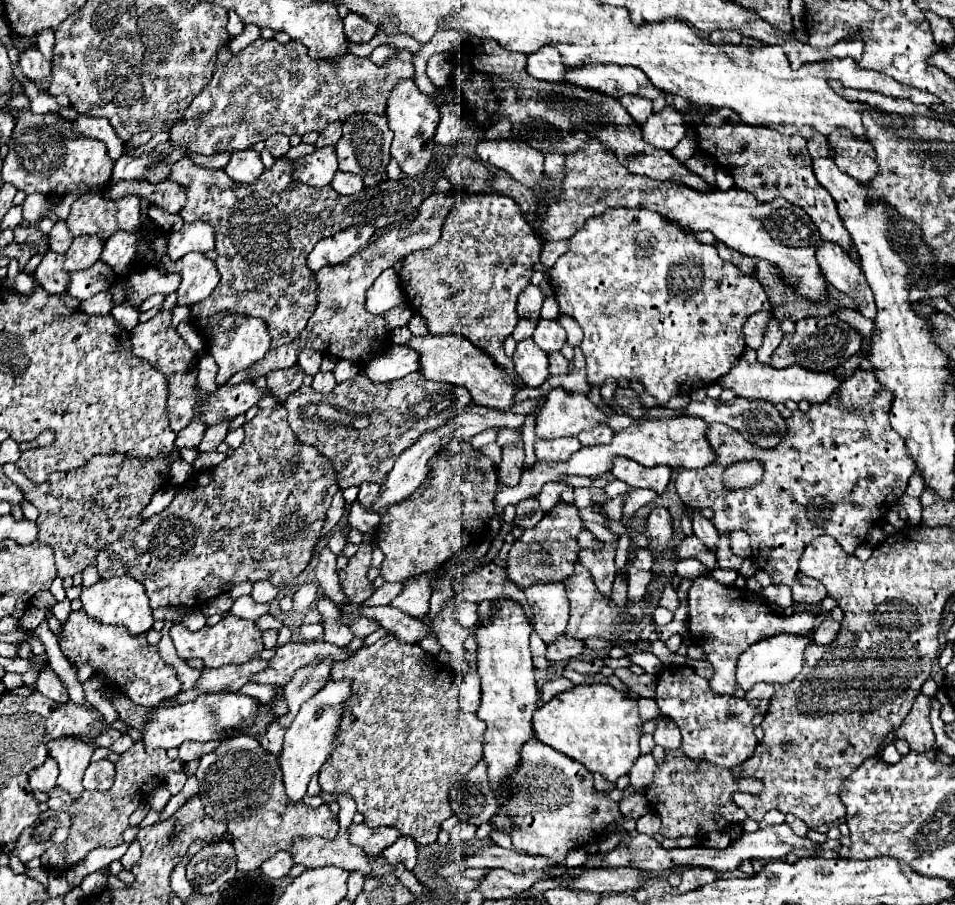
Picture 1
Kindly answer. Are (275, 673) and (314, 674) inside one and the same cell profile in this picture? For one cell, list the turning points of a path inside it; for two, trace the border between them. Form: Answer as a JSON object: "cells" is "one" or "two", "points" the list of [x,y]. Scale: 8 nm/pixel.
{"cells":"two","points":[[283,687],[289,683],[296,670],[305,667],[305,665],[317,664],[328,656],[334,662]]}

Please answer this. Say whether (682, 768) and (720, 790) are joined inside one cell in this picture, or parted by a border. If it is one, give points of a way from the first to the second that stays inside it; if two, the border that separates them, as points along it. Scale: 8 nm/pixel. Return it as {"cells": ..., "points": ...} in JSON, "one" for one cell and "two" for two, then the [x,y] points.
{"cells":"one","points":[[718,784]]}

